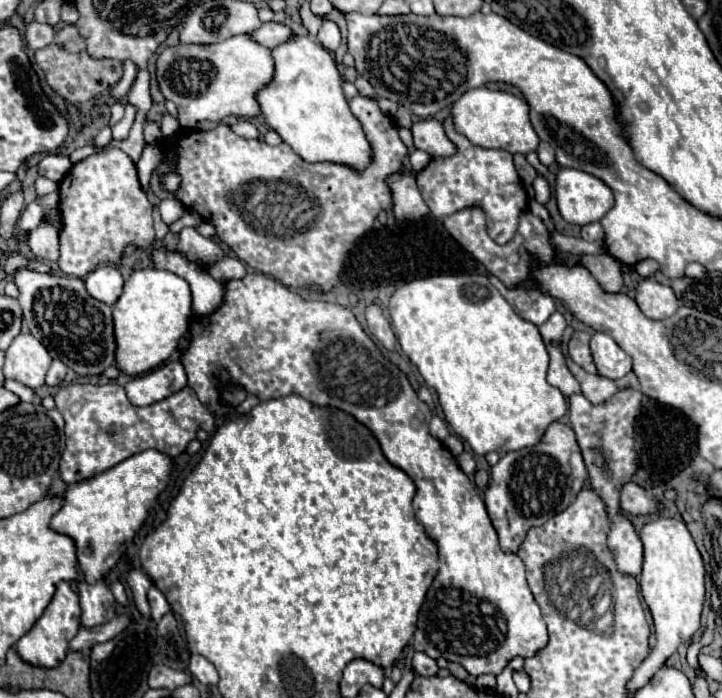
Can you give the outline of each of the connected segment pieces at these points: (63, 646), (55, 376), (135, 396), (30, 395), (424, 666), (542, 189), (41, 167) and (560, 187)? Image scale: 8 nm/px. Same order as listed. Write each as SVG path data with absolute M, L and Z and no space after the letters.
M62 581L56 587L56 593L50 601L50 605L46 607L46 611L42 613L42 617L34 623L34 627L16 643L18 655L30 663L30 665L38 665L38 667L58 667L66 653L68 653L68 643L70 639L78 633L80 629L80 603L78 603L78 595L72 591L72 587Z
M54 359L52 365L50 365L50 369L48 369L48 375L46 375L46 385L50 385L50 387L60 385L64 381L64 377L66 377L66 371L68 371L66 365L62 361Z
M170 361L146 375L130 379L124 389L132 405L152 405L186 387L186 373L180 361Z
M12 381L12 383L4 383L4 387L6 389L10 389L12 393L16 393L22 401L28 401L28 403L40 403L40 397L32 391L32 389L28 389L28 387L24 387L22 383L16 383L16 381Z
M416 653L412 659L412 667L422 677L434 677L438 673L438 665L434 659L430 659L426 653Z
M536 177L534 183L532 183L532 187L534 187L536 199L538 199L540 203L546 203L546 201L550 199L550 187L548 187L548 181L546 181L544 177Z
M44 155L38 163L38 173L44 177L64 177L66 171L72 167L70 159L64 155Z
M560 169L556 175L556 201L560 215L572 225L600 221L614 205L606 183L578 169Z

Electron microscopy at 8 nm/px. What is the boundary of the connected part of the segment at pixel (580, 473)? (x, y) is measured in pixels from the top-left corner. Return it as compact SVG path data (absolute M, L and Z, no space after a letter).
M560 421L550 423L538 445L504 453L502 459L492 465L490 479L484 493L488 515L500 537L502 551L516 553L526 531L564 511L584 485L586 467L572 427Z

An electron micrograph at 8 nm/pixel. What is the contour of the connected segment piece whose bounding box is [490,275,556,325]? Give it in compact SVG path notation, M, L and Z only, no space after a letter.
M490 275L490 281L494 283L494 287L506 297L506 301L512 305L512 309L526 321L534 323L534 325L542 325L554 311L556 311L556 303L552 297L542 295L536 289L528 289L528 287L516 287L516 289L508 289L504 287L494 275Z

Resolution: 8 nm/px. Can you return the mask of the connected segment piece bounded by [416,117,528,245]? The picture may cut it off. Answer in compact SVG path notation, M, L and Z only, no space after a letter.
M446 117L442 121L442 127L448 139L456 145L456 153L452 157L432 157L430 163L418 173L418 189L426 205L436 219L444 219L468 207L480 207L486 213L488 235L498 245L508 243L518 229L520 215L528 209L528 193L522 185L522 179L518 177L512 153L504 149L492 151L472 145L454 129L452 117Z

